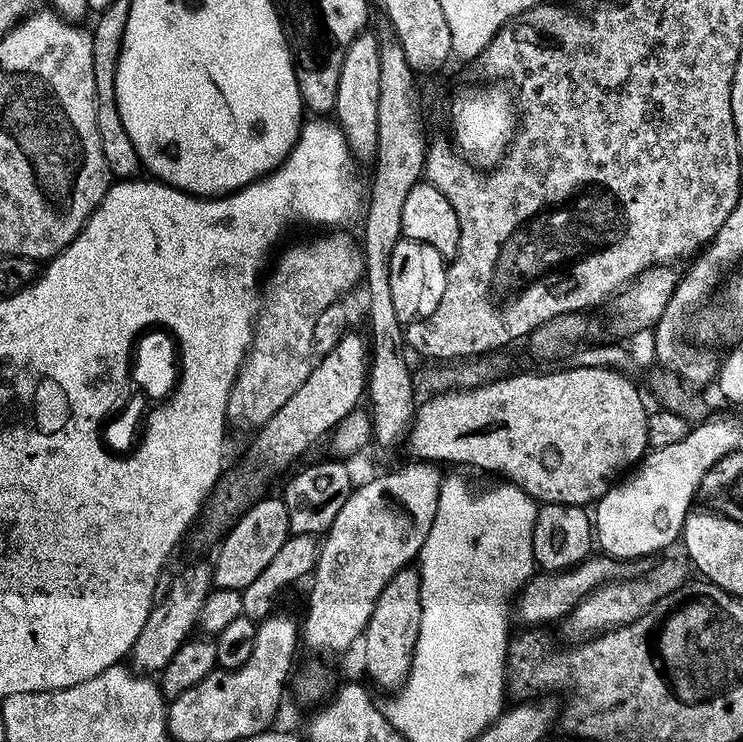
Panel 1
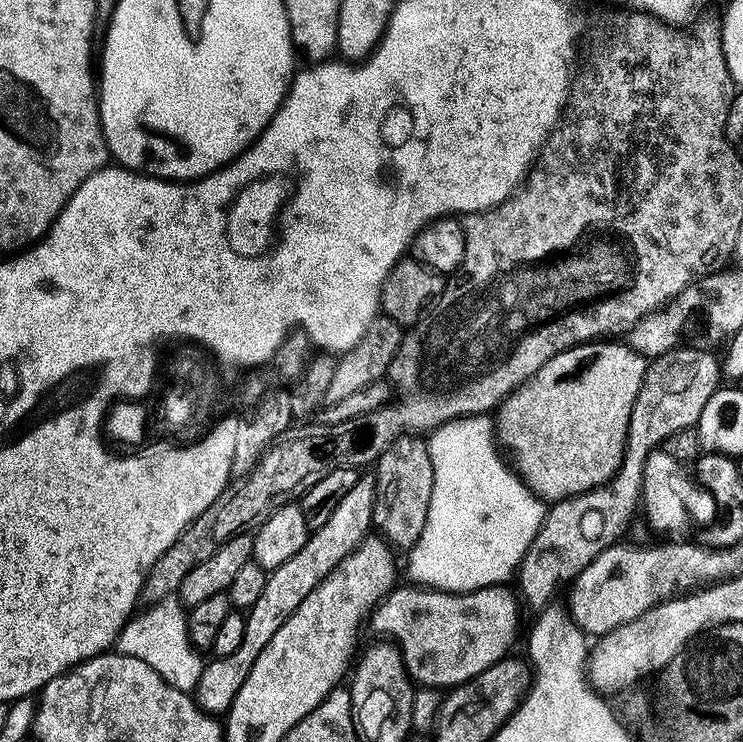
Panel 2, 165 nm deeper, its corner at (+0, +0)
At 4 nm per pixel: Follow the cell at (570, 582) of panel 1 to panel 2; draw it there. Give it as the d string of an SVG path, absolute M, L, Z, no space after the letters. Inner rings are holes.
M491 584L473 592L441 592L423 586L396 586L370 613L370 624L377 637L387 638L399 648L404 668L417 685L425 689L451 690L482 674L509 655L520 628L521 601L504 584Z

